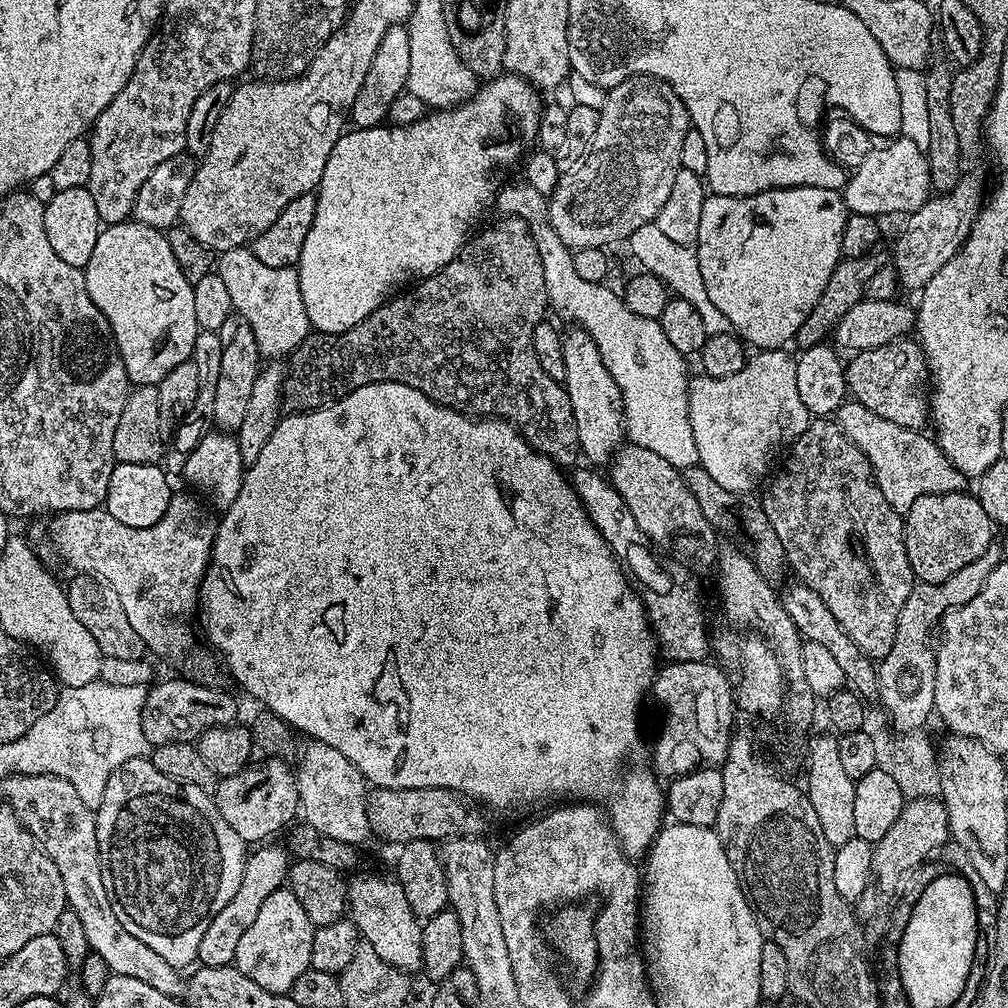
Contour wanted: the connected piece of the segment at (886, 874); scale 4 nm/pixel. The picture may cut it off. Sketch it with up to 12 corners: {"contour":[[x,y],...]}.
{"contour":[[909,799],[872,851],[854,910],[887,911],[904,877],[948,844],[948,811]]}

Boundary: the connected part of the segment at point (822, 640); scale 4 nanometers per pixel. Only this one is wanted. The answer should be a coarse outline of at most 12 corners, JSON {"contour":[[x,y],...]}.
{"contour":[[810,586],[783,589],[805,641],[837,660],[851,691],[878,692],[877,665],[862,654]]}

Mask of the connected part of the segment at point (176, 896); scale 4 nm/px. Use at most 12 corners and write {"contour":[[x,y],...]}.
{"contour":[[122,762],[95,809],[102,882],[181,970],[246,841],[198,786]]}

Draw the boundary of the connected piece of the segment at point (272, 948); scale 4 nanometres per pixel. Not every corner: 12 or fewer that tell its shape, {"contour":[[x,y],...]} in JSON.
{"contour":[[285,886],[262,902],[234,967],[291,993],[316,928]]}

